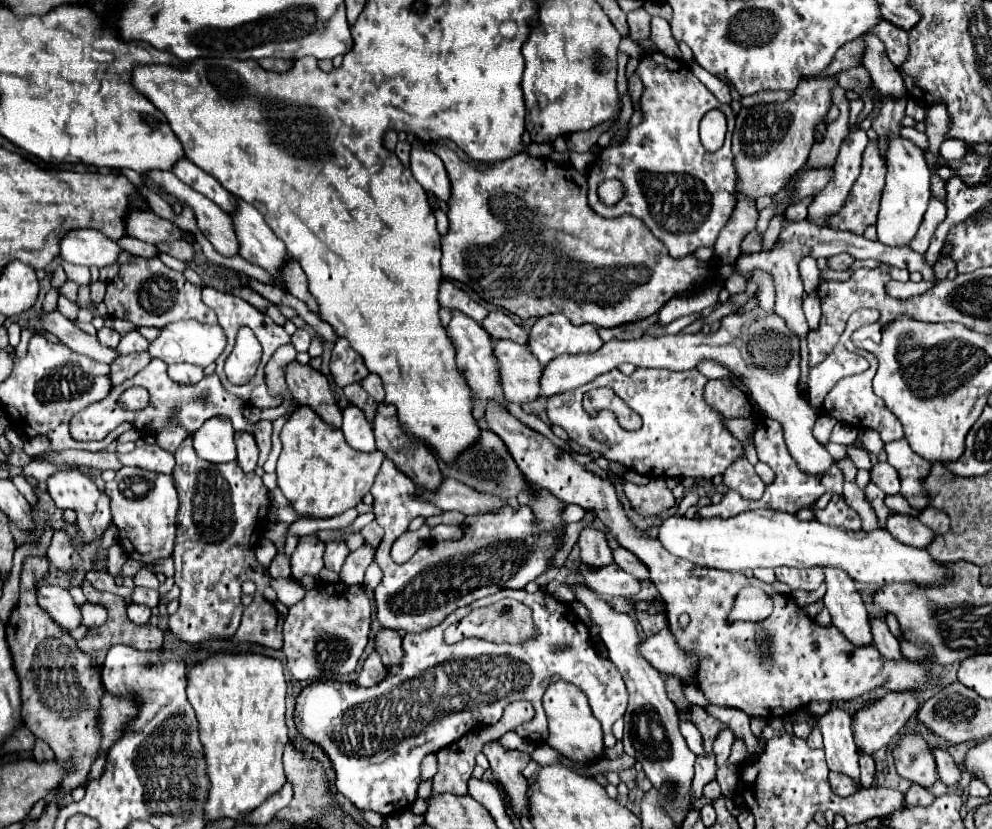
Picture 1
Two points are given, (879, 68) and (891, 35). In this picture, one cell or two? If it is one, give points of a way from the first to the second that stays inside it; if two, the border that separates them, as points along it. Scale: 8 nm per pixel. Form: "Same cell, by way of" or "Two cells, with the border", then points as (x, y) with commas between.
Two cells, with the border (869, 34), (875, 34), (879, 38), (881, 38), (883, 44), (885, 45), (885, 50), (888, 59), (896, 67), (899, 68)

